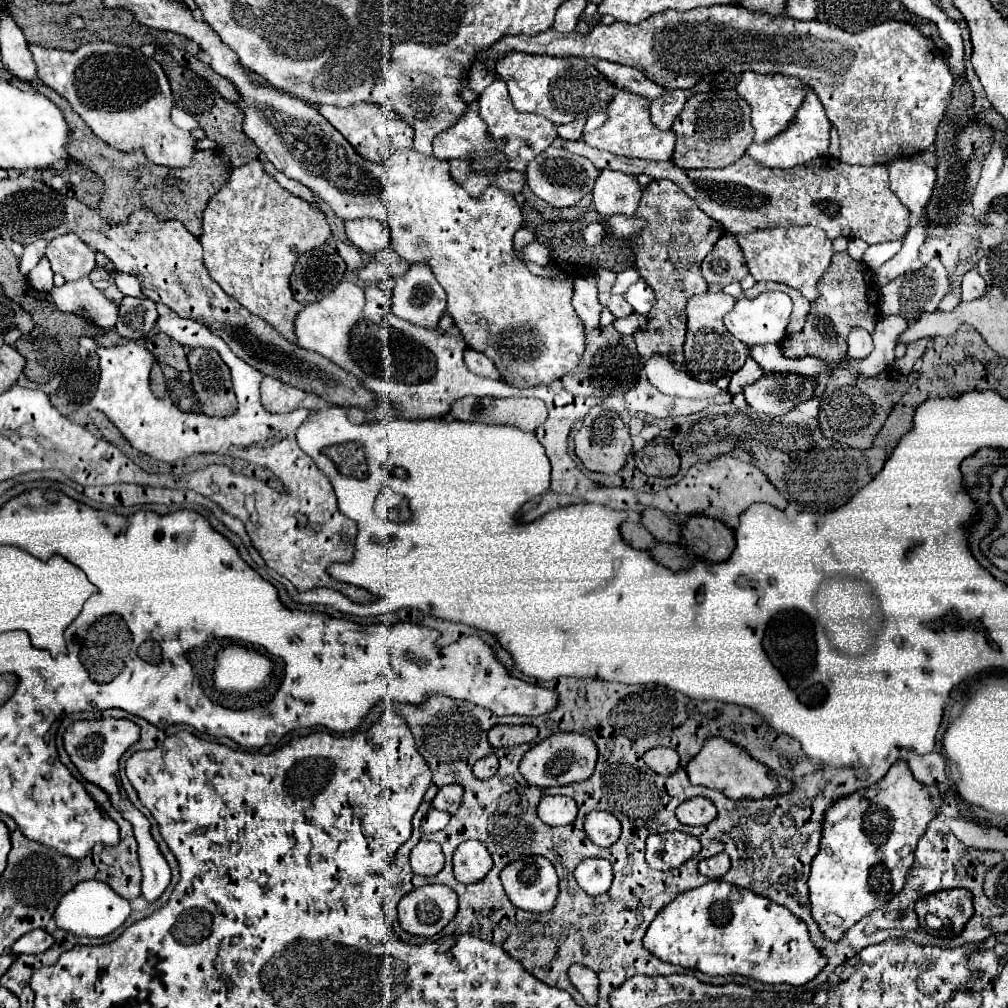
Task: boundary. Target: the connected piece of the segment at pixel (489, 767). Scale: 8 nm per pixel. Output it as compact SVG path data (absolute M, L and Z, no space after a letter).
M486 755L486 757L482 757L482 759L478 759L476 763L474 763L474 775L478 777L478 779L488 779L488 777L492 777L494 773L498 771L498 759L496 759L496 755Z

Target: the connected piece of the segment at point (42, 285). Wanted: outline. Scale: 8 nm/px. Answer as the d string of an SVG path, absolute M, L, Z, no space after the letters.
M44 257L44 259L40 259L40 263L28 273L28 281L30 281L30 285L36 289L36 291L44 291L44 293L48 293L52 287L54 287L54 283L52 283L52 269L50 269L50 263L48 263L48 259Z

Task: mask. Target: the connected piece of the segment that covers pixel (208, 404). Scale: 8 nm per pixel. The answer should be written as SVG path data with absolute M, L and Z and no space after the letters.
M196 347L188 351L192 387L206 415L230 415L236 409L230 369L212 349Z

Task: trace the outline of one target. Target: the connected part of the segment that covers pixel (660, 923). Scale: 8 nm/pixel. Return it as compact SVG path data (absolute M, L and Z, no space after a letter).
M708 881L702 887L680 893L678 899L668 903L656 915L642 941L652 955L666 963L698 969L706 975L742 975L770 985L774 983L804 985L812 981L826 967L828 961L824 959L824 955L820 955L820 949L814 947L806 923L792 915L784 905L764 899L748 889L728 885L724 881Z

